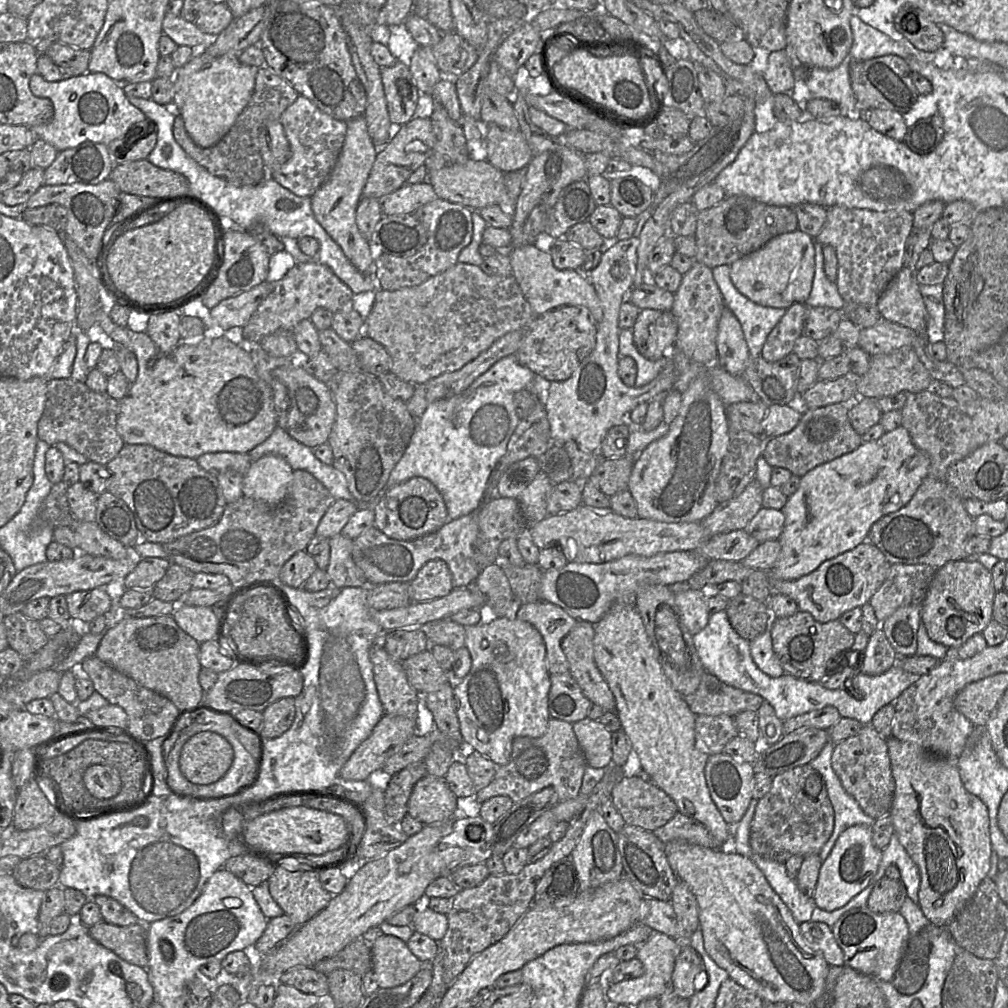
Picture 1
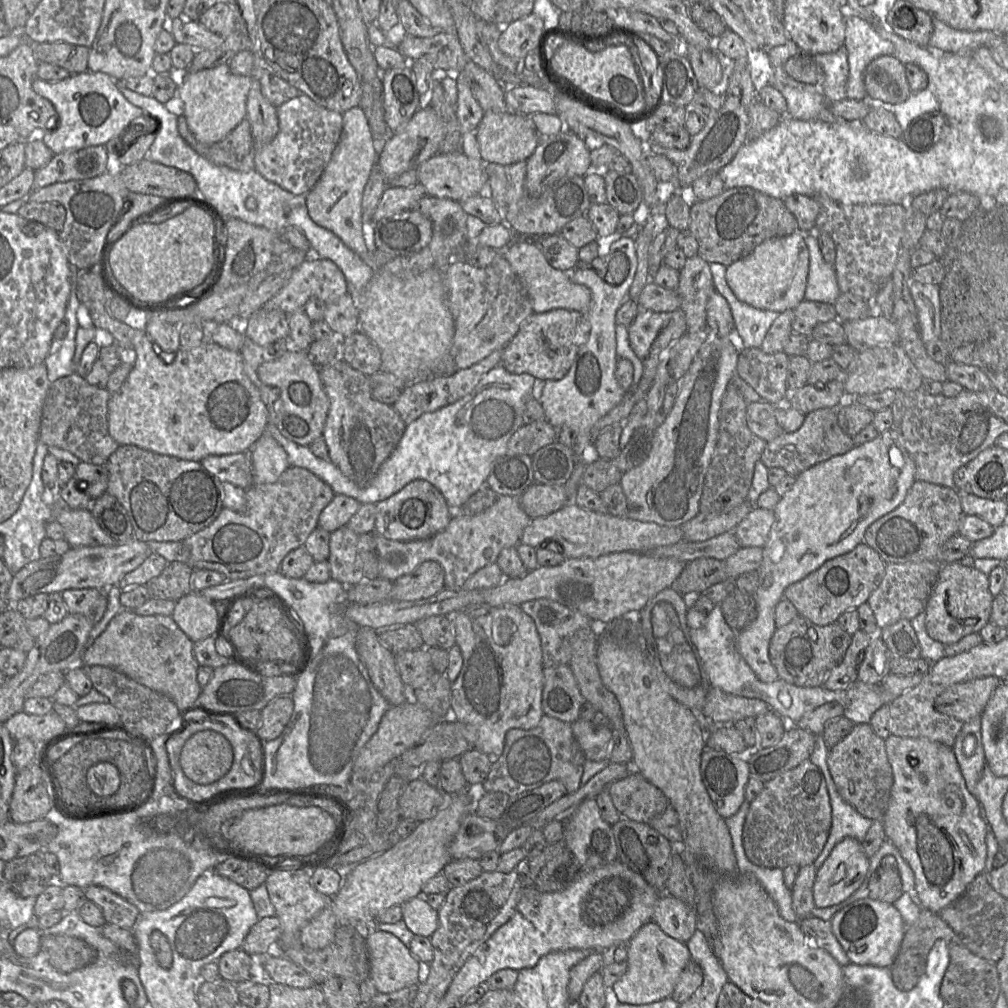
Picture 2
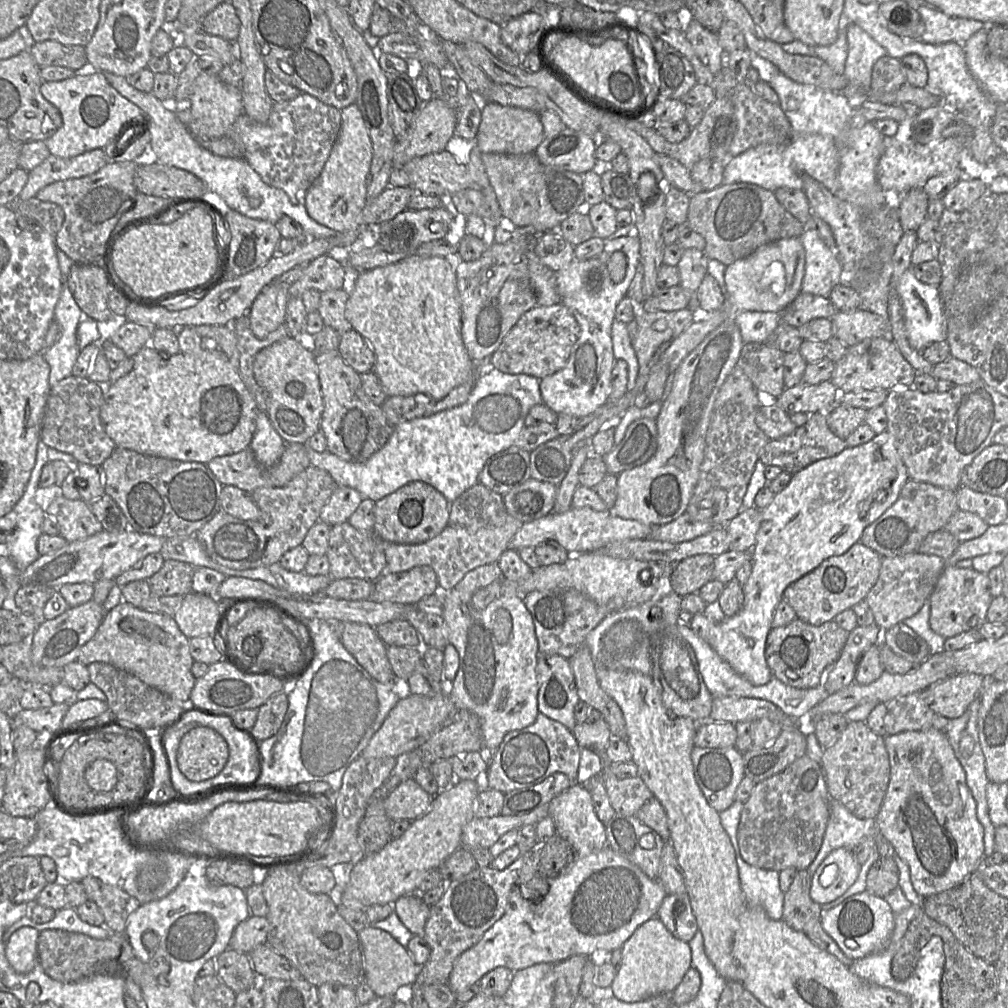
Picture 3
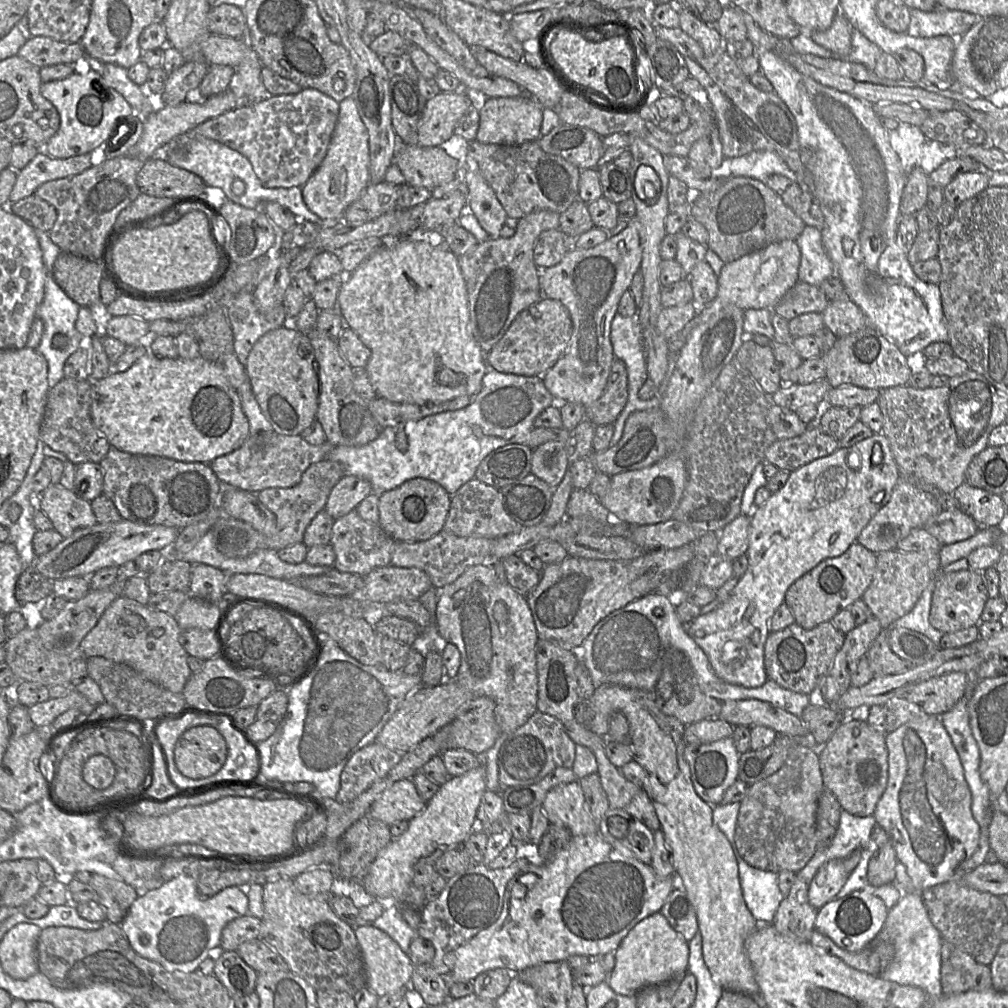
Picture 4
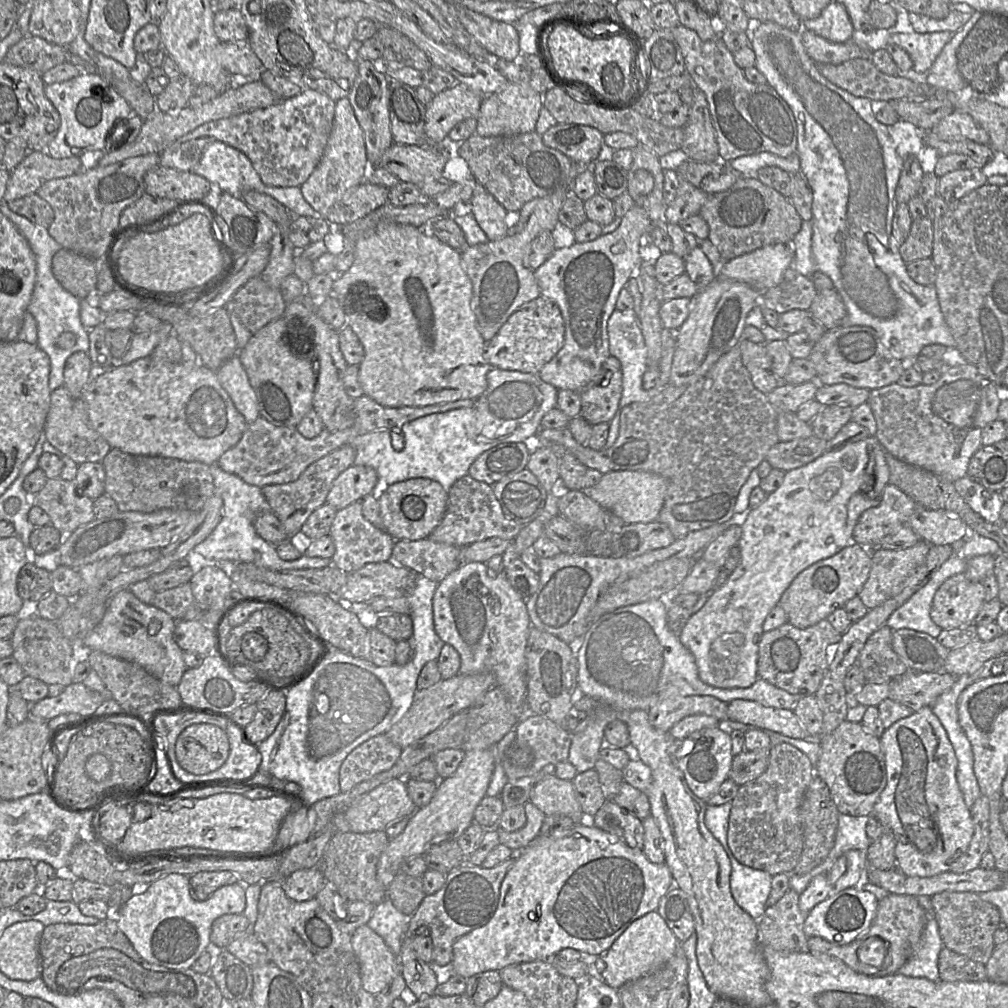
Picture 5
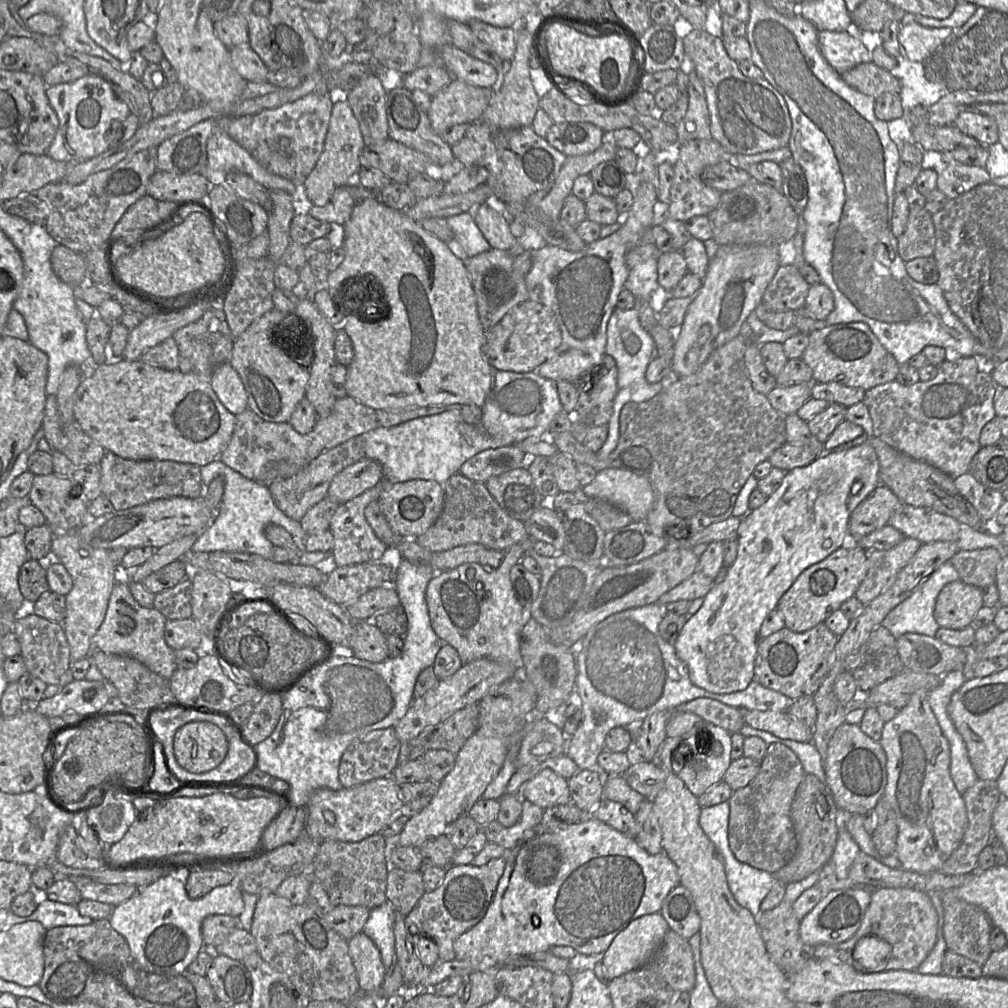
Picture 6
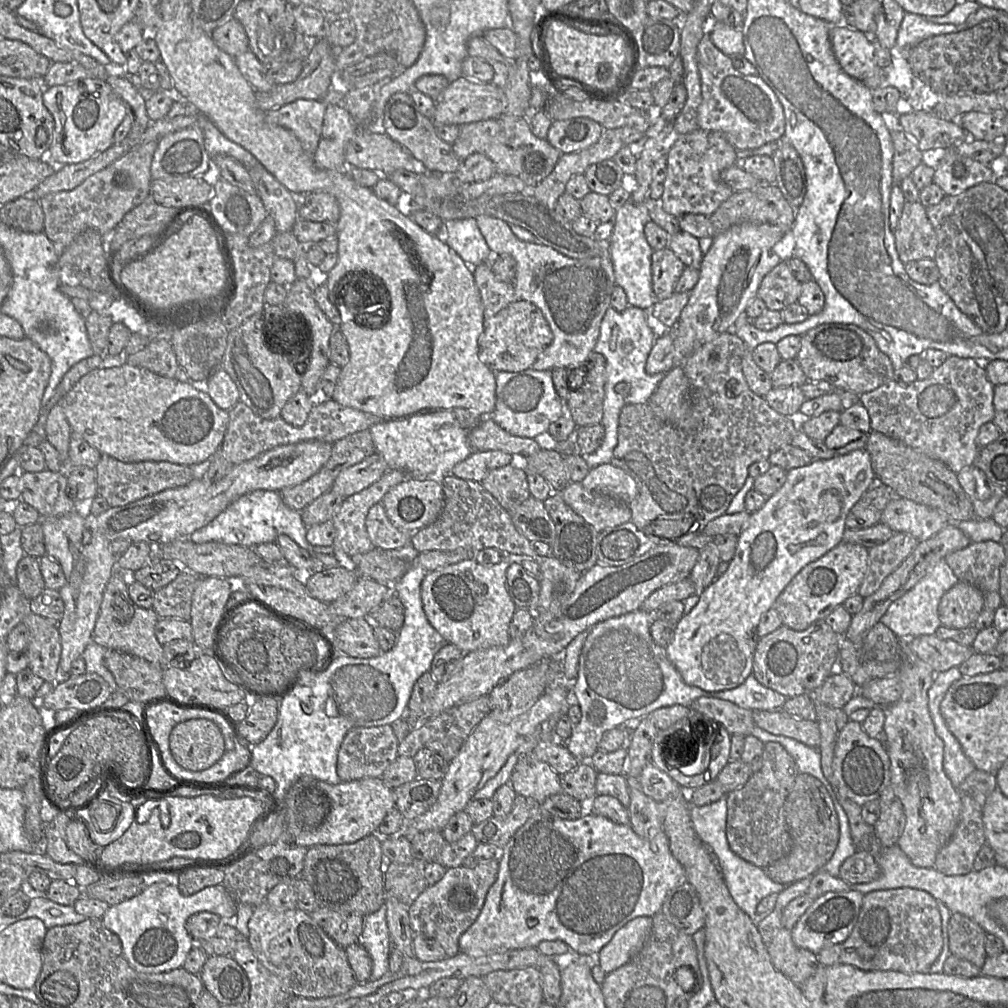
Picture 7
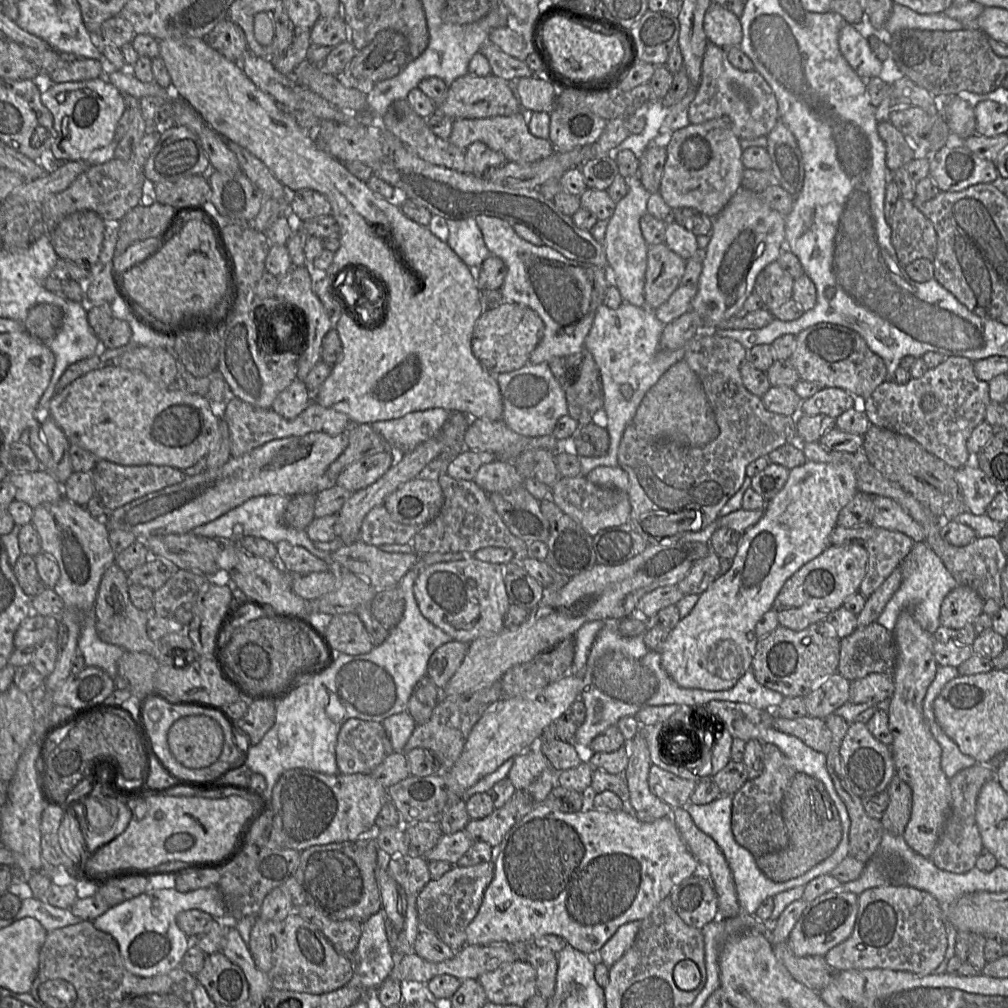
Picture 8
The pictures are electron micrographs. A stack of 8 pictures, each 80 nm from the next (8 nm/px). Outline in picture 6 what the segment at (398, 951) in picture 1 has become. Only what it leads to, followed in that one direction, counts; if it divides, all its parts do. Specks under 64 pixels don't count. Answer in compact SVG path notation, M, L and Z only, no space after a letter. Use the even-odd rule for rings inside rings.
M361 931L348 941L348 947L357 972L360 991L379 992L384 981L386 968L375 943Z

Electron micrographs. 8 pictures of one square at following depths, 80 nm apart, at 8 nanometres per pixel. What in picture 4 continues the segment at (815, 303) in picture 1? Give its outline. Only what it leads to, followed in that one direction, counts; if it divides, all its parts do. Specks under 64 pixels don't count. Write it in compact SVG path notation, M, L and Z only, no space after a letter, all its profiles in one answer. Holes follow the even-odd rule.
M805 226L795 241L801 252L798 280L819 286L825 279L835 275L833 263L822 242L821 230Z

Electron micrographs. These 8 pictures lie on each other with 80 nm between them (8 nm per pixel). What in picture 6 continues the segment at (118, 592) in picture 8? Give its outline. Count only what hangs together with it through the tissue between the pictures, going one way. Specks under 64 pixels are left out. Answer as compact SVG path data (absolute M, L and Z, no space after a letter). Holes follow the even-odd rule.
M118 571L105 618L92 638L92 649L108 654L130 656L158 675L169 679L178 666L174 650L164 639L166 621L167 618L154 607L145 608L136 602L130 592L129 582L123 579L123 572Z

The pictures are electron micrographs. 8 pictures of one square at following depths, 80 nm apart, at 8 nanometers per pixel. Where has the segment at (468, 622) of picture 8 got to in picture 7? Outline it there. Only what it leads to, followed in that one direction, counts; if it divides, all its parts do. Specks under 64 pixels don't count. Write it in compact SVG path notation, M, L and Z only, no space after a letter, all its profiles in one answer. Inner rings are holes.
M510 555L493 566L484 566L468 559L445 568L428 572L421 584L421 599L426 617L432 627L448 642L463 653L480 649L506 646L511 638L509 626L517 606L506 587L506 571L510 564L518 561Z

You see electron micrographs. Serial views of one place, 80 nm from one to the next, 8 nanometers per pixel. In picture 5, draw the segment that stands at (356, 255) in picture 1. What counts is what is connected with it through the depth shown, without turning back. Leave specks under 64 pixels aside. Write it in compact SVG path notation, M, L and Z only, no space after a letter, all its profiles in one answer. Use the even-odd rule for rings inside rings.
M341 98L335 103L332 129L323 156L308 179L300 186L302 196L318 214L324 214L347 192L364 182L369 169L363 130L349 99Z

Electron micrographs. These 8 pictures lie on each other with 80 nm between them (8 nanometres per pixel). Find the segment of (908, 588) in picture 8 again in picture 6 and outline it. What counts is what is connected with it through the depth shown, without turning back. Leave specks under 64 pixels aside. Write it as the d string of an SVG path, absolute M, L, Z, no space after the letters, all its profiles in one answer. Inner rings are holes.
M950 561L942 564L911 596L891 610L882 625L898 638L905 633L934 637L940 626L934 618L936 599L947 584L959 579Z

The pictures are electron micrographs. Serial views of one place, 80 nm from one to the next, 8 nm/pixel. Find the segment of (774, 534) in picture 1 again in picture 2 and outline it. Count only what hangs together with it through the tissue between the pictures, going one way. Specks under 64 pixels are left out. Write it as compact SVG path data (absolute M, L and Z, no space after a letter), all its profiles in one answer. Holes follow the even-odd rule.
M754 507L733 530L740 547L763 547L774 521L773 510Z

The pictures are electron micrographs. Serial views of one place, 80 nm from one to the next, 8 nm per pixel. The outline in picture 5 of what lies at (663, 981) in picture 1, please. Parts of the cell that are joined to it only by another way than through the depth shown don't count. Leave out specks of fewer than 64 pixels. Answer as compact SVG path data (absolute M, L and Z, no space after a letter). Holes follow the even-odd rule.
M652 911L635 920L604 953L602 959L606 970L604 981L619 989L625 983L659 970L676 953L680 942L657 911Z

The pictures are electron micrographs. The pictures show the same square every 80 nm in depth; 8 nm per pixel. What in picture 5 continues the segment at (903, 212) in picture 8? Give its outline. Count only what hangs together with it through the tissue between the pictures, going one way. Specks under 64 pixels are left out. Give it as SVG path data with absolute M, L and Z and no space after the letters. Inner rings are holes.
M929 217L912 221L910 232L899 247L902 259L906 264L930 258L933 252L934 226Z

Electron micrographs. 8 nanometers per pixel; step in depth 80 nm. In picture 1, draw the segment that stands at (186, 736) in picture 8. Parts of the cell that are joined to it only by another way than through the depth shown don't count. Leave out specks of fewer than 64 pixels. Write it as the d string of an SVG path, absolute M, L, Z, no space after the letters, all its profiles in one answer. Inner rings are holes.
M202 731L182 747L180 771L194 784L212 784L227 773L233 759L234 750L227 739L213 731Z

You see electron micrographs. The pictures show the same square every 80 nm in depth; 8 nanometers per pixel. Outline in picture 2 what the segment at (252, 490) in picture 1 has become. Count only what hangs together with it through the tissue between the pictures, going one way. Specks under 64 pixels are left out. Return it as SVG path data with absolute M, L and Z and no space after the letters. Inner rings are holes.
M265 430L251 448L254 484L276 482L289 467L284 448Z

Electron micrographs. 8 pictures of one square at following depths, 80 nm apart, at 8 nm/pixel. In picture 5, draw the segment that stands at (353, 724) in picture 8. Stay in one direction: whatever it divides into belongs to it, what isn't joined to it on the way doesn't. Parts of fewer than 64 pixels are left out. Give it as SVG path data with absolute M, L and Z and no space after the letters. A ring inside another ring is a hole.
M379 734L360 744L340 767L341 792L348 792L357 784L392 768L402 750L385 734Z

